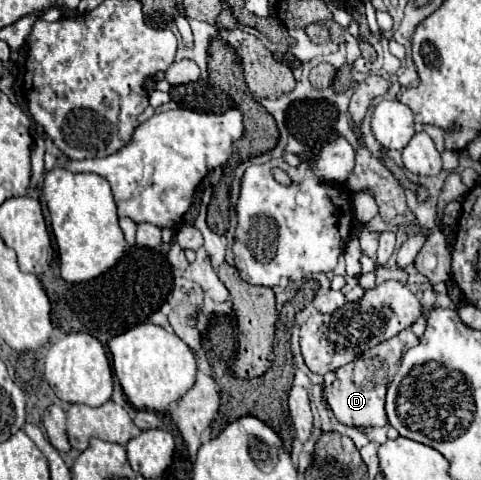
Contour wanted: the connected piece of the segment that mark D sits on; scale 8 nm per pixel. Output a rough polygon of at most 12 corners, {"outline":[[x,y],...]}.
{"outline":[[412,329],[364,353],[354,365],[338,369],[326,389],[334,417],[348,427],[384,427],[388,383]]}

